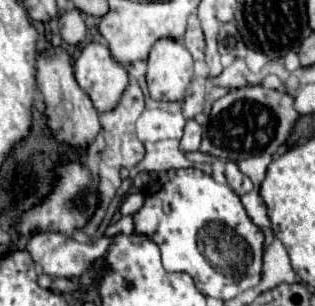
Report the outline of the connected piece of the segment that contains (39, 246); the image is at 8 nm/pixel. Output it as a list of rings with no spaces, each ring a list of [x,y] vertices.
[[[38,232],[38,234],[34,234],[28,240],[26,250],[30,252],[32,260],[42,268],[44,274],[48,274],[48,276],[62,276],[62,278],[80,278],[84,272],[88,272],[94,266],[96,258],[106,254],[106,250],[114,242],[114,238],[116,236],[102,236],[96,242],[80,244],[74,238],[68,238],[68,236],[58,234],[58,232]]]

